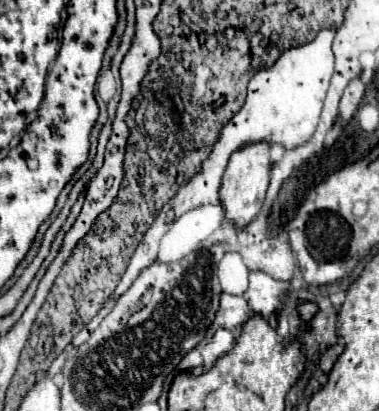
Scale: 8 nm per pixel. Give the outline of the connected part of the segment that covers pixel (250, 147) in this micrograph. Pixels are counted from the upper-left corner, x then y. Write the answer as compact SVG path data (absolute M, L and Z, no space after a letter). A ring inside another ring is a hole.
M250 142L230 156L228 168L222 178L220 200L226 208L226 216L240 228L256 218L256 214L260 212L260 206L264 202L264 196L266 196L266 190L270 184L270 170L272 170L270 148L272 146L268 142Z

